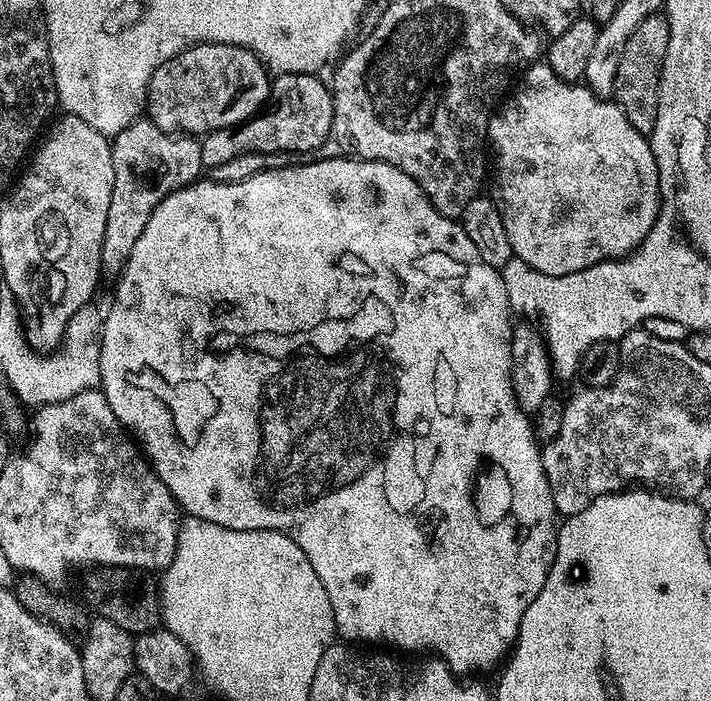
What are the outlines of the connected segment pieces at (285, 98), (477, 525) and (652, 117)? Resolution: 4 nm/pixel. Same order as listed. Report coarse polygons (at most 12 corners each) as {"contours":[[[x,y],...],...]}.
{"contours":[[[311,72],[276,76],[267,104],[205,132],[205,169],[251,152],[313,152],[334,122]],[[381,160],[150,214],[100,383],[336,634],[476,674],[558,513],[503,275]],[[648,16],[630,34],[615,103],[651,134],[670,26]]]}

